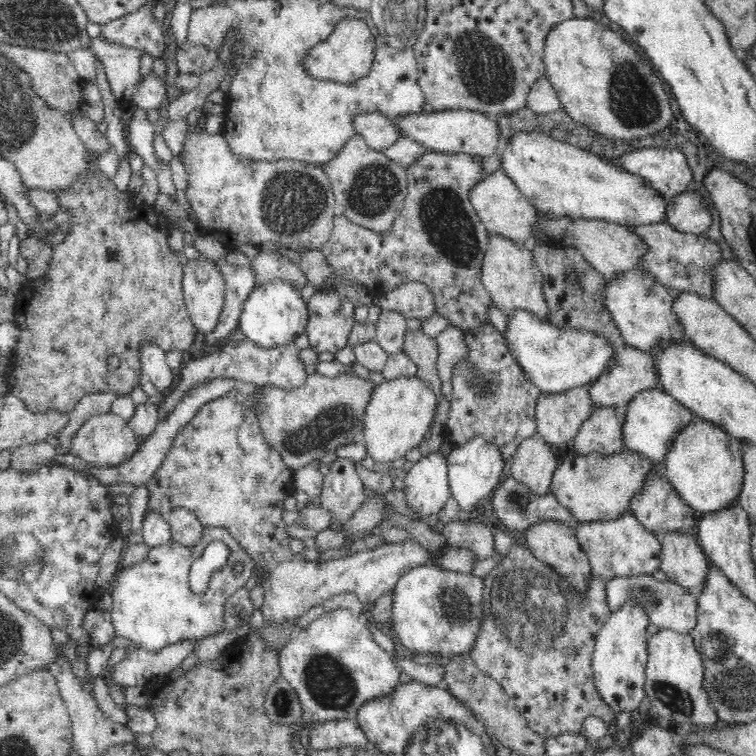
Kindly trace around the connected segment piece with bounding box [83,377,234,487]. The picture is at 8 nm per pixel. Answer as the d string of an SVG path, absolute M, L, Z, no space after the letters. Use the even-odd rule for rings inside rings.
M226 377L213 378L204 384L192 387L182 398L181 401L174 407L174 410L169 415L164 415L159 418L155 431L152 435L149 435L145 443L141 446L140 450L132 456L128 461L110 467L96 467L93 465L83 465L83 469L94 476L94 479L100 481L100 484L104 486L110 486L113 484L128 483L128 484L144 484L153 476L154 472L158 470L161 462L164 461L168 450L171 448L172 438L182 430L184 424L188 424L192 420L192 414L196 414L196 410L208 402L208 400L215 400L222 395L231 395L233 393L234 380Z

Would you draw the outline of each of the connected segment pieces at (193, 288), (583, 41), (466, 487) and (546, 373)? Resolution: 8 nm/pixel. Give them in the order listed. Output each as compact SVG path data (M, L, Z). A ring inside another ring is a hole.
M203 256L198 260L188 260L183 267L183 293L189 318L196 327L196 334L210 334L218 326L225 302L224 278L216 269L216 263Z
M593 18L585 19L568 19L552 27L552 30L547 34L545 38L545 53L544 62L546 65L546 77L552 83L555 88L559 99L561 100L561 106L564 110L580 125L598 132L606 138L612 138L612 140L632 140L634 138L651 137L650 134L654 132L660 132L662 128L666 128L672 120L672 104L670 104L670 94L666 92L666 82L660 77L660 74L655 70L655 67L651 64L647 57L642 58L629 43L626 43L620 34L612 31L604 24L594 21Z
M476 434L464 443L453 446L452 452L447 456L448 476L453 498L458 502L461 510L470 512L499 485L498 478L502 476L506 461L500 447L484 438L482 434Z
M516 312L509 318L504 335L507 347L523 368L525 377L542 393L558 393L591 384L607 370L620 343L617 341L616 345L597 332L561 329L528 312Z

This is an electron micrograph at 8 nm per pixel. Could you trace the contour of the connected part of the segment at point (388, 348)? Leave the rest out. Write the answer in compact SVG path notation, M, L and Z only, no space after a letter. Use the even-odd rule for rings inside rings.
M396 310L383 312L375 325L377 343L387 352L402 351L406 334L406 316Z

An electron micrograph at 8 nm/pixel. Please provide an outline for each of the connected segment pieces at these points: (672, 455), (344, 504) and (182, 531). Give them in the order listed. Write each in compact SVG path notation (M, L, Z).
M696 419L673 442L672 449L665 456L664 477L688 506L701 515L729 509L738 501L745 472L744 451L736 437L711 422Z
M339 457L329 467L321 492L321 506L331 510L332 525L344 524L350 514L358 510L365 492L359 477L358 466L347 457Z
M183 508L172 509L164 516L170 525L172 540L184 547L193 547L202 538L202 523L192 514L192 511Z

